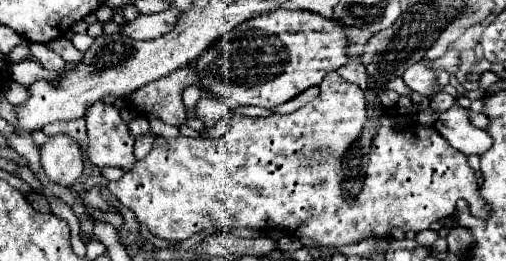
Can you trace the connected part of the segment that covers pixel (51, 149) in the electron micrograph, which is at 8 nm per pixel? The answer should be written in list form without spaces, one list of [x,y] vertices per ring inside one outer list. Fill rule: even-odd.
[[[67,135],[49,137],[41,147],[41,167],[49,181],[71,187],[83,173],[83,151]]]

